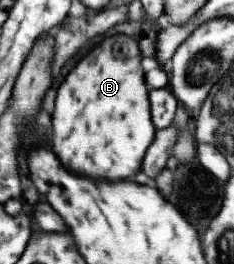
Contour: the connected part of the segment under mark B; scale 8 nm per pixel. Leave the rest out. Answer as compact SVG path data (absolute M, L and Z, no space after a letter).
M119 34L98 44L62 79L52 114L51 143L66 167L94 179L128 179L140 169L140 159L155 129L150 123L147 85L142 77L145 73L140 69L136 43Z

